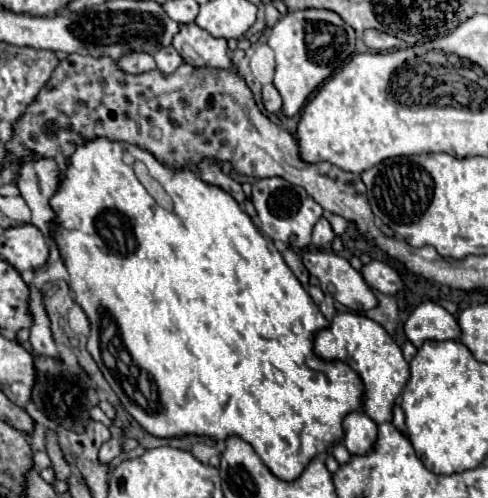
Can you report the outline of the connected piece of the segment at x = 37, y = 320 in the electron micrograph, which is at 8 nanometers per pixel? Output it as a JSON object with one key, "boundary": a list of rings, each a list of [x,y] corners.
{"boundary":[[[30,285],[30,311],[34,317],[34,325],[30,329],[30,343],[32,343],[32,351],[40,357],[52,357],[56,361],[60,361],[60,351],[52,339],[50,333],[50,321],[48,315],[44,311],[42,305],[42,293]]]}

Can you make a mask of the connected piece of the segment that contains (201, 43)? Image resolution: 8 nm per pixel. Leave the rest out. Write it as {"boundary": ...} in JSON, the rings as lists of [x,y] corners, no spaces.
{"boundary":[[[196,23],[180,25],[180,33],[174,37],[172,45],[188,65],[214,69],[232,67],[232,61],[228,57],[228,43],[224,39],[208,35]]]}

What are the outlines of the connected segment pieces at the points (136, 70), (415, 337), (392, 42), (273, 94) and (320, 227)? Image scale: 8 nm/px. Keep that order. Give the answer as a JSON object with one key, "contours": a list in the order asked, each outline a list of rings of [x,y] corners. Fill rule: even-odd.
{"contours":[[[[130,53],[118,59],[118,67],[124,73],[132,73],[132,75],[140,75],[140,73],[148,73],[152,69],[156,69],[156,63],[152,59],[152,55],[148,53]]],[[[424,301],[410,313],[408,321],[404,323],[404,333],[414,347],[420,347],[428,339],[458,339],[460,329],[454,315],[432,301]]],[[[374,29],[364,31],[362,39],[364,39],[366,47],[370,47],[374,51],[390,51],[390,49],[398,49],[402,45],[400,39],[396,39],[394,35],[388,35],[388,33],[382,33],[382,31],[374,31]]],[[[264,85],[262,87],[262,105],[266,107],[268,113],[278,113],[280,111],[282,99],[280,99],[280,93],[276,91],[274,85]]],[[[322,217],[322,219],[314,225],[314,231],[312,231],[312,243],[314,243],[316,247],[322,247],[322,245],[332,243],[334,237],[336,237],[336,235],[334,235],[330,223]]]]}

